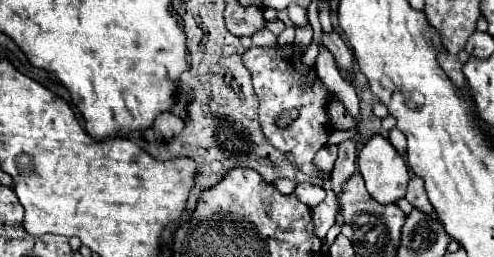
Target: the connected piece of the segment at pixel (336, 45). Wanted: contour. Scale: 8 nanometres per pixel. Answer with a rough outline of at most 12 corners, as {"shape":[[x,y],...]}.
{"shape":[[338,33],[322,35],[338,67],[354,83],[354,55]]}

